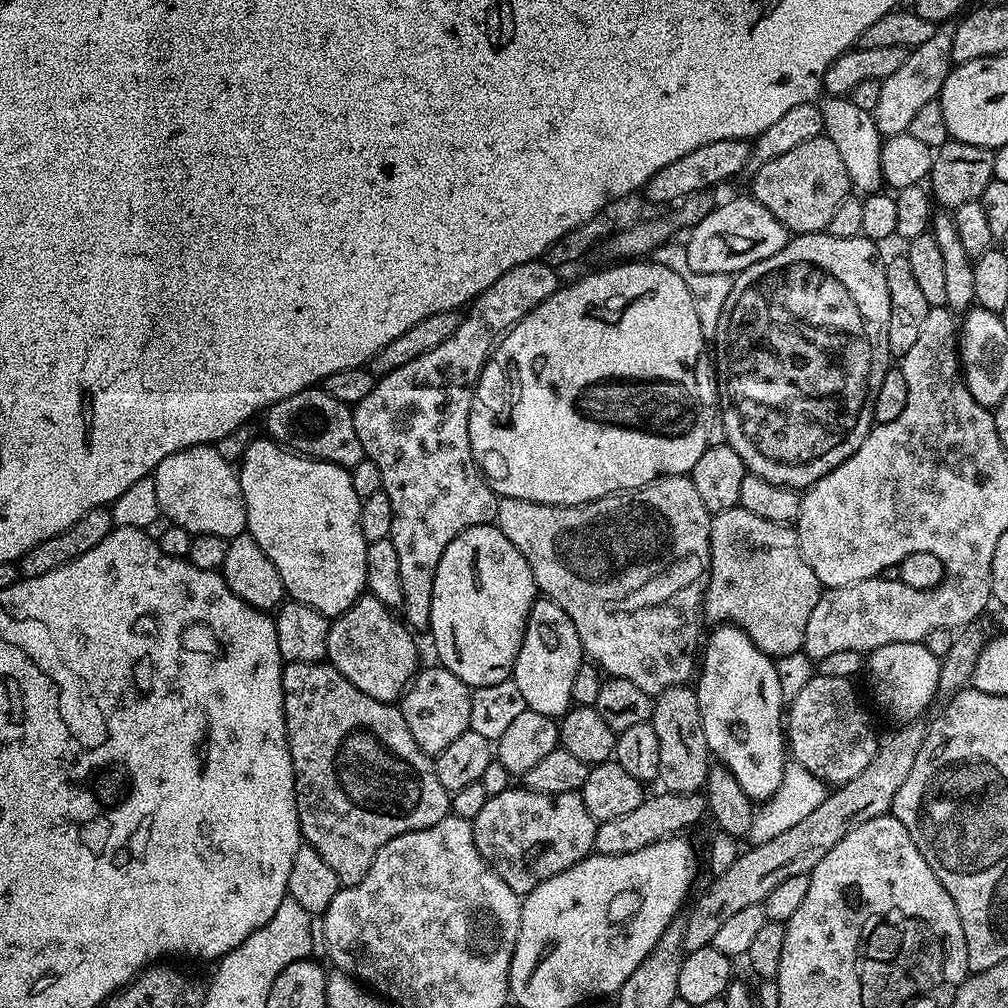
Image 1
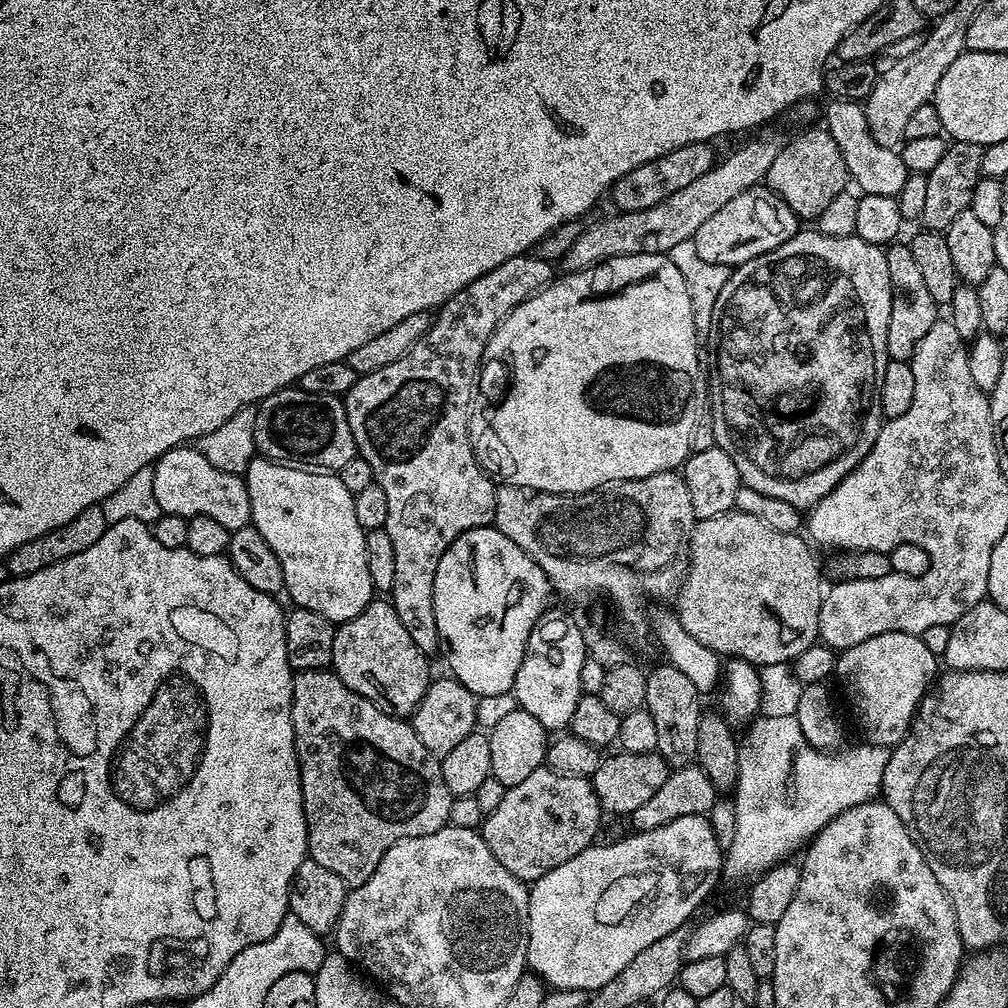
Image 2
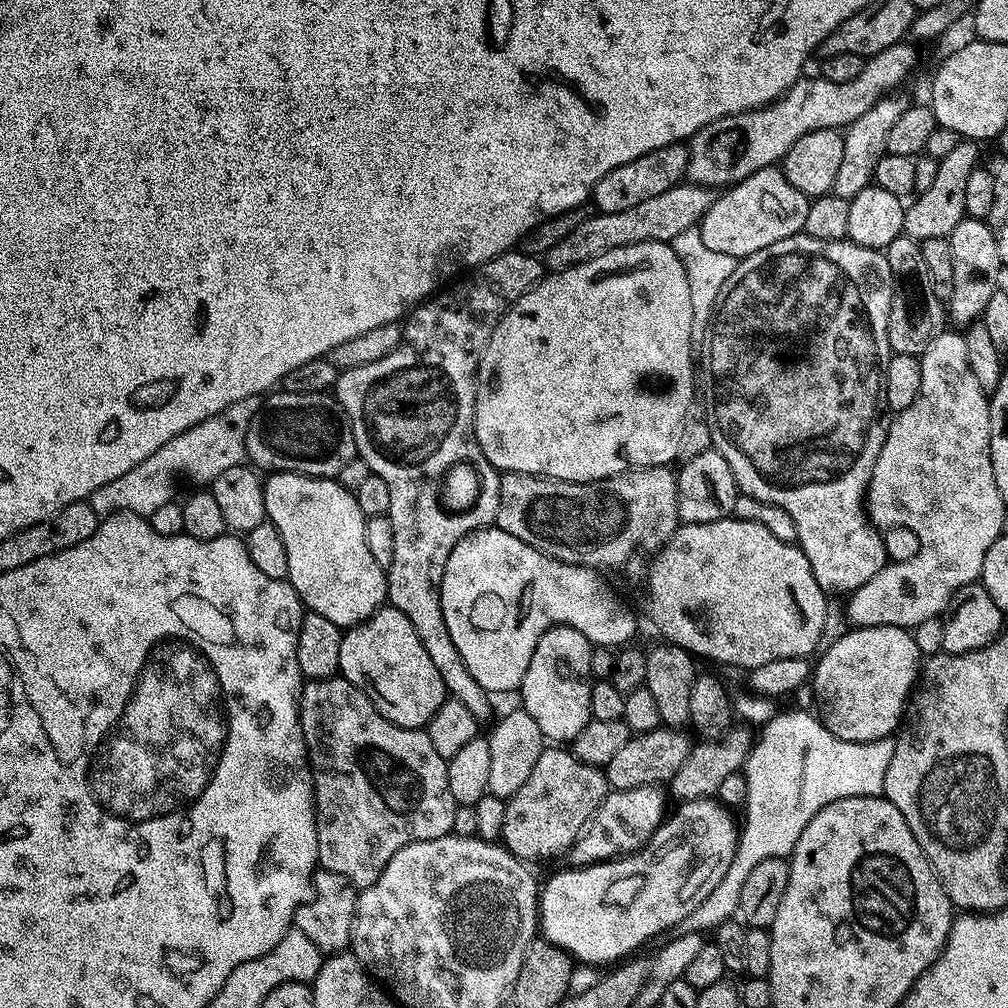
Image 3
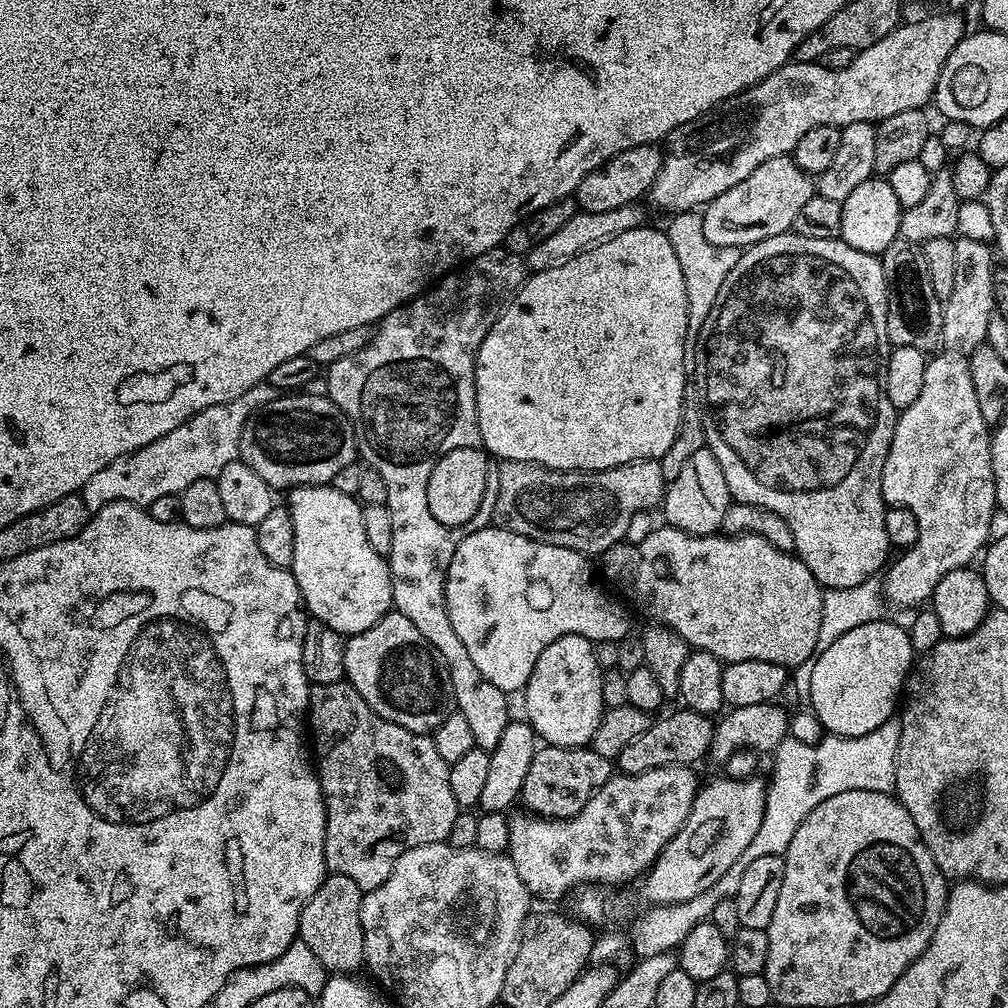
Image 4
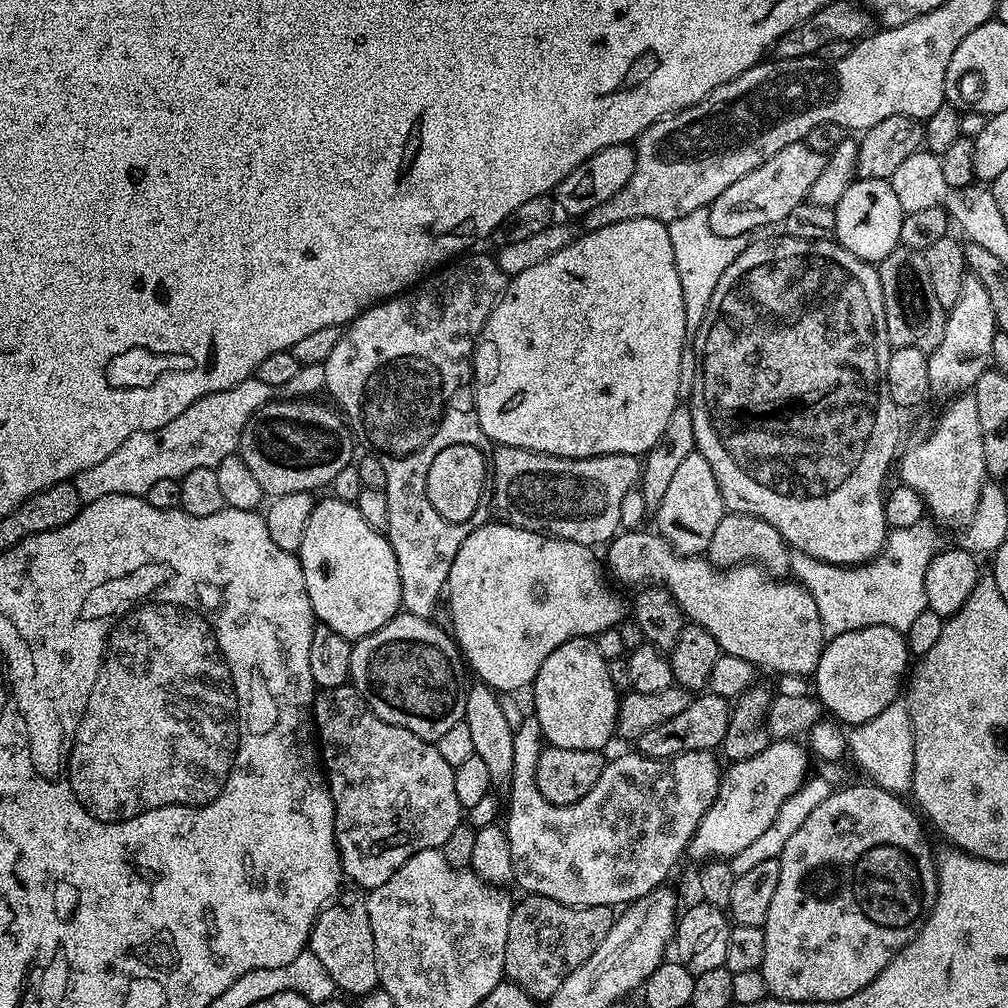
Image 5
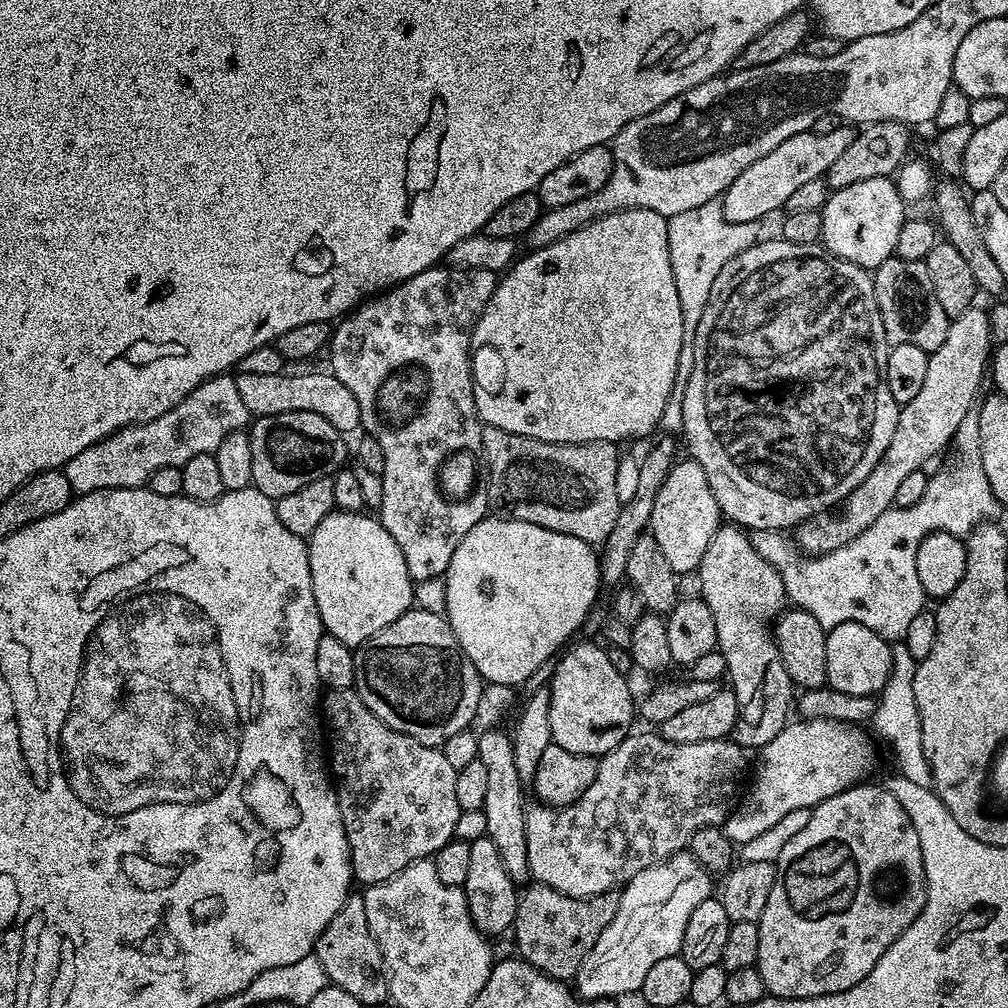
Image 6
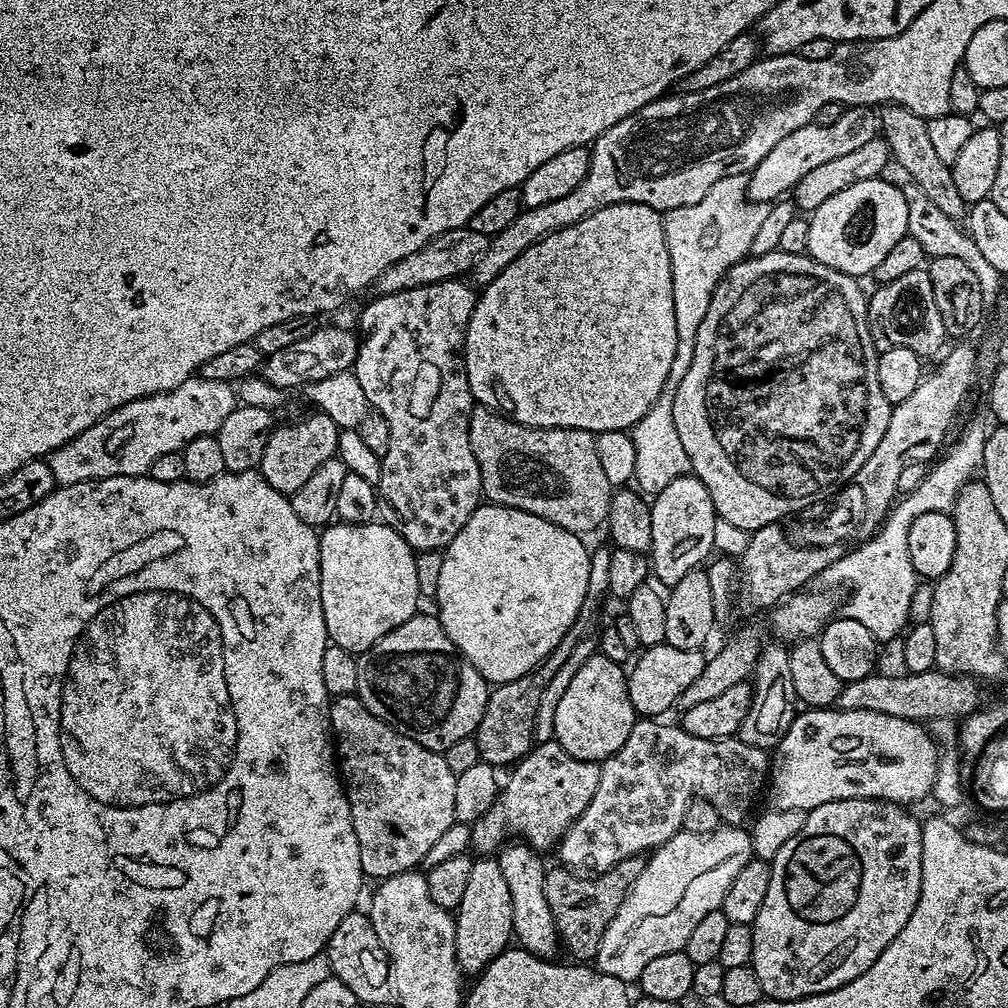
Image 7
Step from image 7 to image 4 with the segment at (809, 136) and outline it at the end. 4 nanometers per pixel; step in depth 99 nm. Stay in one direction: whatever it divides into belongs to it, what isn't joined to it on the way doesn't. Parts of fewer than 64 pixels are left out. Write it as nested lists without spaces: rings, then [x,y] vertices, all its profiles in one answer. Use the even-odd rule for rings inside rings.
[[[791,155],[770,158],[770,162],[762,162],[750,178],[738,182],[738,186],[730,186],[726,194],[718,194],[718,198],[704,205],[702,230],[714,246],[734,246],[743,250],[789,231],[794,218],[798,218],[798,210],[802,210],[805,202],[810,202],[813,194],[813,177],[799,168]]]

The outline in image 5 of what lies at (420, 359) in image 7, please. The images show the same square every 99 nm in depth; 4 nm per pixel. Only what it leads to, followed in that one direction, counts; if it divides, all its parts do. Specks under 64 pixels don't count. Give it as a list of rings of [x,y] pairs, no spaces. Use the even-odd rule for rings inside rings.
[[[469,255],[467,258],[464,258],[469,258],[469,260],[461,259],[459,262],[452,262],[447,266],[441,267],[409,291],[401,292],[398,296],[391,296],[388,300],[382,300],[379,304],[374,304],[372,307],[364,309],[359,316],[356,316],[352,320],[351,324],[343,329],[338,346],[334,346],[334,350],[330,350],[330,358],[326,358],[323,362],[324,369],[326,370],[324,387],[327,394],[329,393],[337,400],[335,403],[338,405],[339,411],[353,425],[360,424],[365,438],[368,439],[369,446],[372,447],[369,449],[380,459],[382,466],[386,466],[386,486],[384,487],[384,493],[388,496],[388,517],[390,518],[390,526],[386,535],[390,546],[394,550],[394,558],[398,558],[400,603],[403,611],[414,614],[415,616],[431,617],[433,615],[432,611],[435,610],[436,603],[439,600],[441,603],[442,597],[445,595],[450,566],[454,566],[454,554],[458,554],[458,546],[462,546],[462,542],[466,542],[466,538],[470,533],[478,530],[482,525],[489,523],[490,520],[492,496],[484,496],[484,504],[480,506],[480,512],[476,514],[476,518],[472,522],[460,526],[460,528],[452,528],[452,524],[448,522],[448,514],[444,514],[444,510],[432,510],[428,506],[428,502],[426,502],[426,496],[424,496],[424,474],[432,474],[434,472],[436,460],[438,460],[438,456],[442,452],[450,452],[450,448],[472,448],[473,450],[488,452],[490,448],[489,438],[482,430],[482,426],[478,422],[478,414],[476,413],[472,354],[476,350],[476,339],[480,337],[480,331],[484,329],[484,323],[490,318],[494,306],[500,301],[500,296],[504,293],[505,288],[508,287],[510,278],[496,265],[495,255],[471,256]]]

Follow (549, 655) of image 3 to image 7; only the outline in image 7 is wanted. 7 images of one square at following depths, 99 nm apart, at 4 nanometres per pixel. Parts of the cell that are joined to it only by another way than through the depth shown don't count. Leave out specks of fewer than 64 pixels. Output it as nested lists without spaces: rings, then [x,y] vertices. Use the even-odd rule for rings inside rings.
[[[595,654],[571,679],[566,694],[558,701],[552,732],[554,739],[574,758],[603,762],[630,738],[637,714],[628,697],[625,669],[601,654]]]

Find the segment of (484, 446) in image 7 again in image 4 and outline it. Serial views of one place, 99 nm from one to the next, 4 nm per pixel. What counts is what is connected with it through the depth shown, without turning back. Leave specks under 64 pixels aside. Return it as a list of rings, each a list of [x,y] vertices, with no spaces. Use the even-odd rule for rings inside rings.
[[[505,460],[498,467],[498,498],[494,502],[492,519],[495,527],[509,528],[512,532],[538,542],[566,546],[575,552],[603,554],[607,548],[621,543],[630,525],[630,518],[639,511],[654,509],[664,499],[666,481],[659,460],[635,460],[597,472],[563,472],[543,468],[541,464]]]

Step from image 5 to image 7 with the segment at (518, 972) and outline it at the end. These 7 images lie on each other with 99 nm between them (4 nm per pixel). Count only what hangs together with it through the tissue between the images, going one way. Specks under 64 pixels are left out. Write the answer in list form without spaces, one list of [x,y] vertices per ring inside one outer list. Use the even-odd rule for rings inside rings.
[[[631,856],[599,874],[577,874],[563,866],[549,867],[545,871],[544,893],[554,914],[556,935],[563,951],[565,948],[573,961],[588,962],[595,957],[602,934],[610,926],[614,914],[618,914],[638,874],[642,874],[645,863],[644,856]]]

